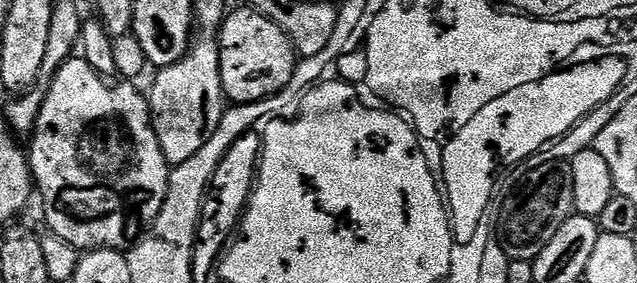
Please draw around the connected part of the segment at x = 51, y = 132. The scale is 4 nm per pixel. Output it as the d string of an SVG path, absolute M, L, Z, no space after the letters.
M73 55L68 58L68 62L51 78L50 84L47 86L44 102L40 108L40 114L36 120L36 128L31 134L32 153L30 149L30 168L32 170L32 179L35 188L44 196L44 217L48 220L47 228L54 235L58 235L62 239L66 239L66 243L70 243L75 249L81 251L91 251L97 247L101 249L119 249L127 250L140 240L142 234L152 225L156 216L162 211L163 203L166 201L168 175L170 166L167 159L162 155L162 147L158 143L158 135L156 128L152 125L152 111L150 101L147 96L144 97L135 89L135 84L120 83L124 85L112 86L100 74L94 72L90 67L90 63L85 61L83 56Z

